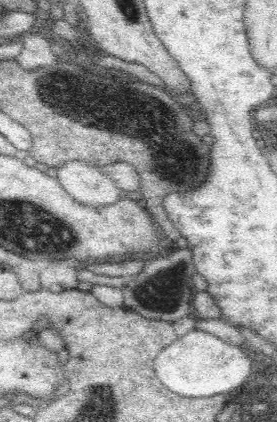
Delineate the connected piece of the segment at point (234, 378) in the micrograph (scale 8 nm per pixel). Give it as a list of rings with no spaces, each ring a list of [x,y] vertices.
[[[194,328],[189,334],[177,338],[169,348],[163,348],[155,360],[155,374],[175,394],[181,396],[211,396],[236,392],[245,387],[246,379],[253,370],[251,352],[229,344],[217,336]]]

